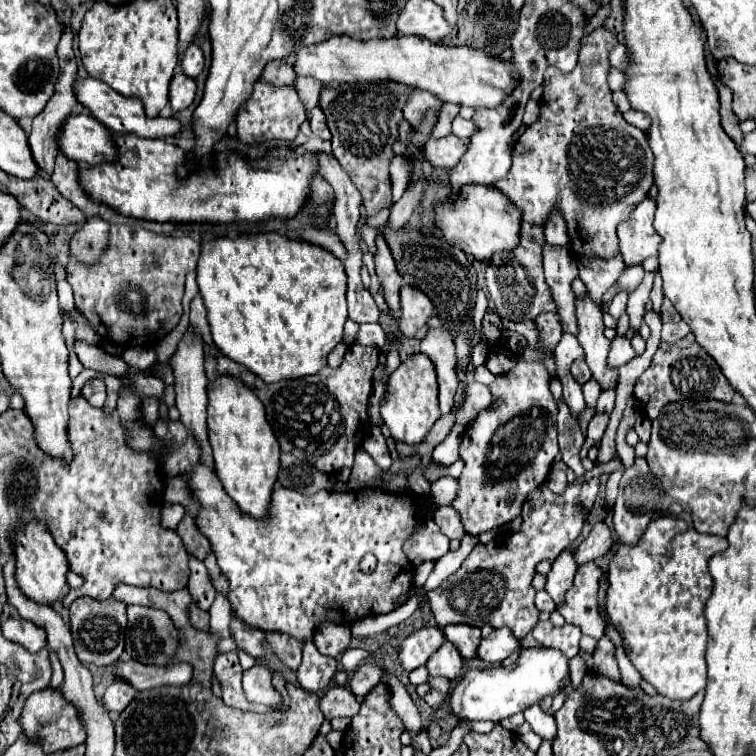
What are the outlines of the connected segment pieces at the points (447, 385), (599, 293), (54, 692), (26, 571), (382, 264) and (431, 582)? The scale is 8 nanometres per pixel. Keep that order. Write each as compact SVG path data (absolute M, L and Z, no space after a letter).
M428 330L426 338L420 342L420 350L422 354L426 354L434 368L436 368L436 376L438 376L438 388L440 388L440 412L442 414L450 414L452 404L454 404L454 394L456 394L456 386L458 386L458 378L456 378L456 352L454 352L454 340L450 336L448 330Z
M616 254L612 260L580 260L578 262L580 280L586 284L588 296L592 298L592 302L602 306L604 292L620 278L624 268L626 264L620 258L620 254Z
M44 688L44 690L34 692L26 700L20 724L28 736L42 740L44 752L68 750L68 748L82 744L86 740L86 730L84 730L84 722L80 718L80 710L74 704L70 704L64 698L62 690L58 690L58 688Z
M30 522L14 536L14 554L16 554L16 582L20 590L34 600L36 604L52 606L54 602L62 602L66 594L70 592L70 586L66 582L66 574L70 570L70 564L66 560L66 554L60 550L60 546L52 540L48 530L38 524Z
M382 236L376 238L376 246L378 246L378 252L374 256L376 274L382 282L382 290L384 290L384 298L388 302L388 306L398 314L398 310L400 310L398 308L398 290L400 290L400 284L402 284L402 276L398 274L394 260L392 260L392 254L390 254L390 248L384 242Z
M466 534L466 536L462 538L460 548L458 548L456 552L448 552L448 554L444 554L440 560L436 560L432 574L428 576L428 580L426 580L426 584L424 584L424 590L434 590L434 588L438 588L438 586L464 562L464 558L470 554L470 550L472 550L476 544L478 544L478 538Z

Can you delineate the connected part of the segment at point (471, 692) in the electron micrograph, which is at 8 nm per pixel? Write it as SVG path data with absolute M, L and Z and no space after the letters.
M522 648L512 666L498 666L486 670L468 670L450 694L452 712L468 720L494 720L500 722L508 716L524 712L528 706L540 704L546 696L556 696L570 676L570 660L554 648Z

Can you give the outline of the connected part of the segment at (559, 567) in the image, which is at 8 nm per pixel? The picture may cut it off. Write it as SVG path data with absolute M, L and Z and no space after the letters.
M564 550L552 564L552 570L548 572L548 580L546 580L546 590L552 596L552 600L556 602L556 606L564 604L566 592L572 588L572 580L574 580L574 572L576 572L576 562L572 560L572 550Z

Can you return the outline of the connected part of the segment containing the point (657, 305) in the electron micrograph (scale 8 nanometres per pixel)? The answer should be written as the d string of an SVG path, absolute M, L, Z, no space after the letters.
M658 273L656 274L656 278L654 279L653 287L650 293L650 300L653 305L653 309L661 314L661 307L664 299L664 294L662 290L662 278Z

